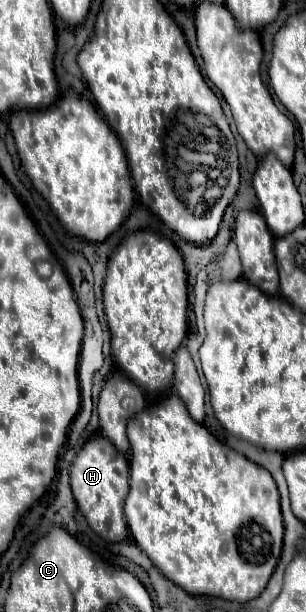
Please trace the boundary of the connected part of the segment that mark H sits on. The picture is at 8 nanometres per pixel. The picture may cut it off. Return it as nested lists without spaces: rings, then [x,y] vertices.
[[[96,435],[88,439],[70,467],[70,487],[78,503],[78,509],[86,515],[90,527],[106,541],[120,541],[128,537],[128,527],[124,519],[128,473],[130,473],[130,465],[126,457],[122,457],[122,453],[116,451],[116,447],[104,435]]]

